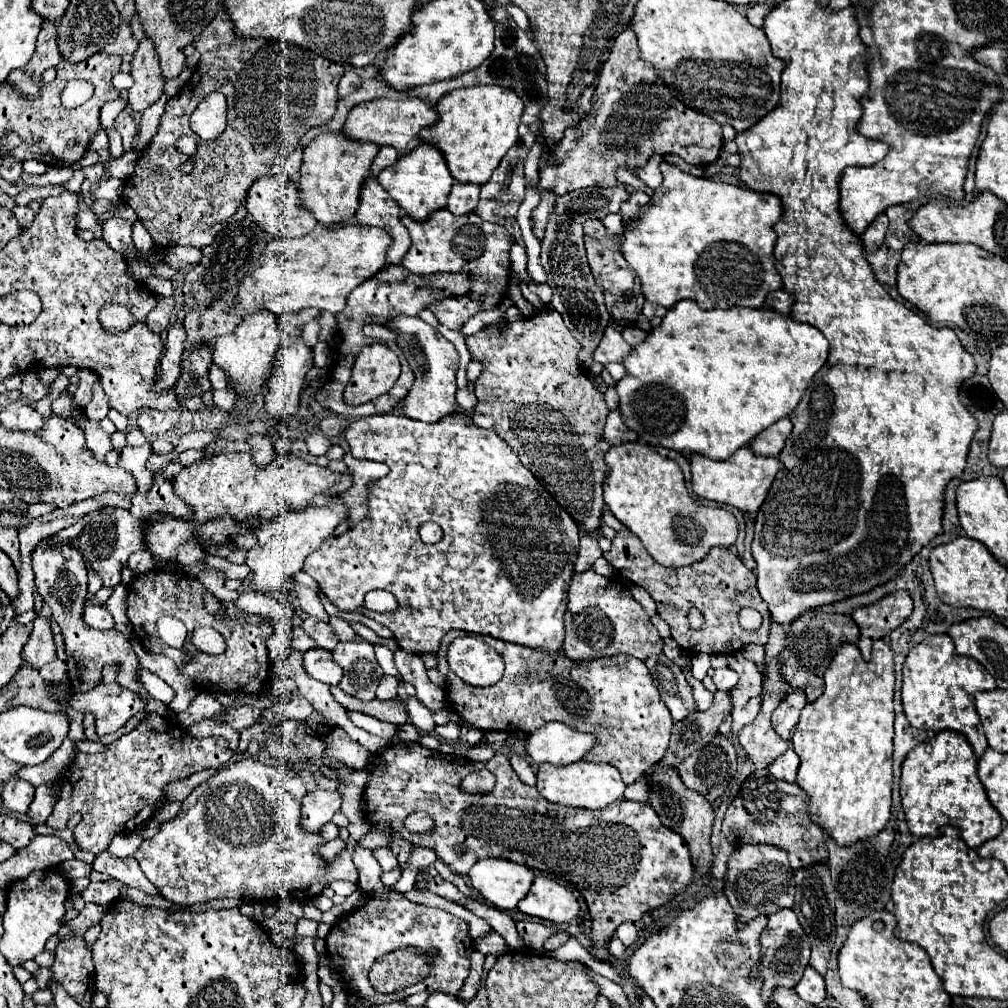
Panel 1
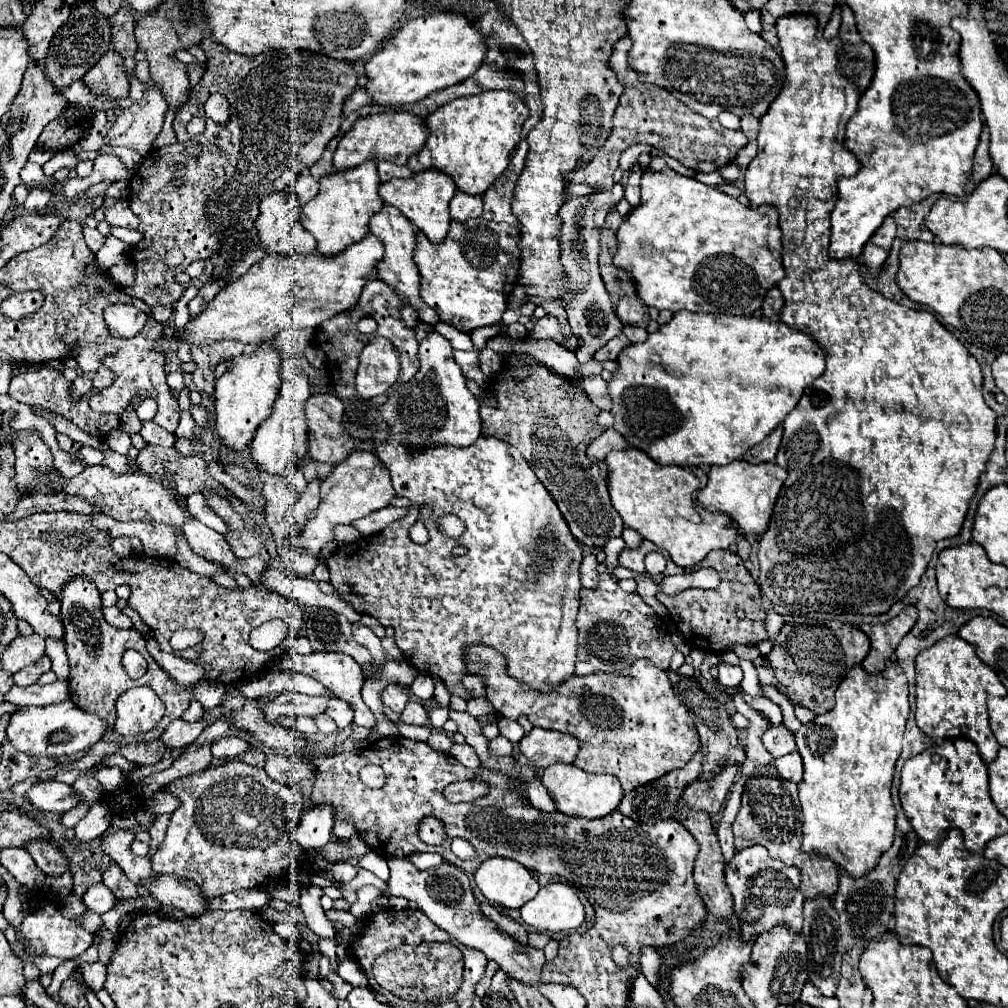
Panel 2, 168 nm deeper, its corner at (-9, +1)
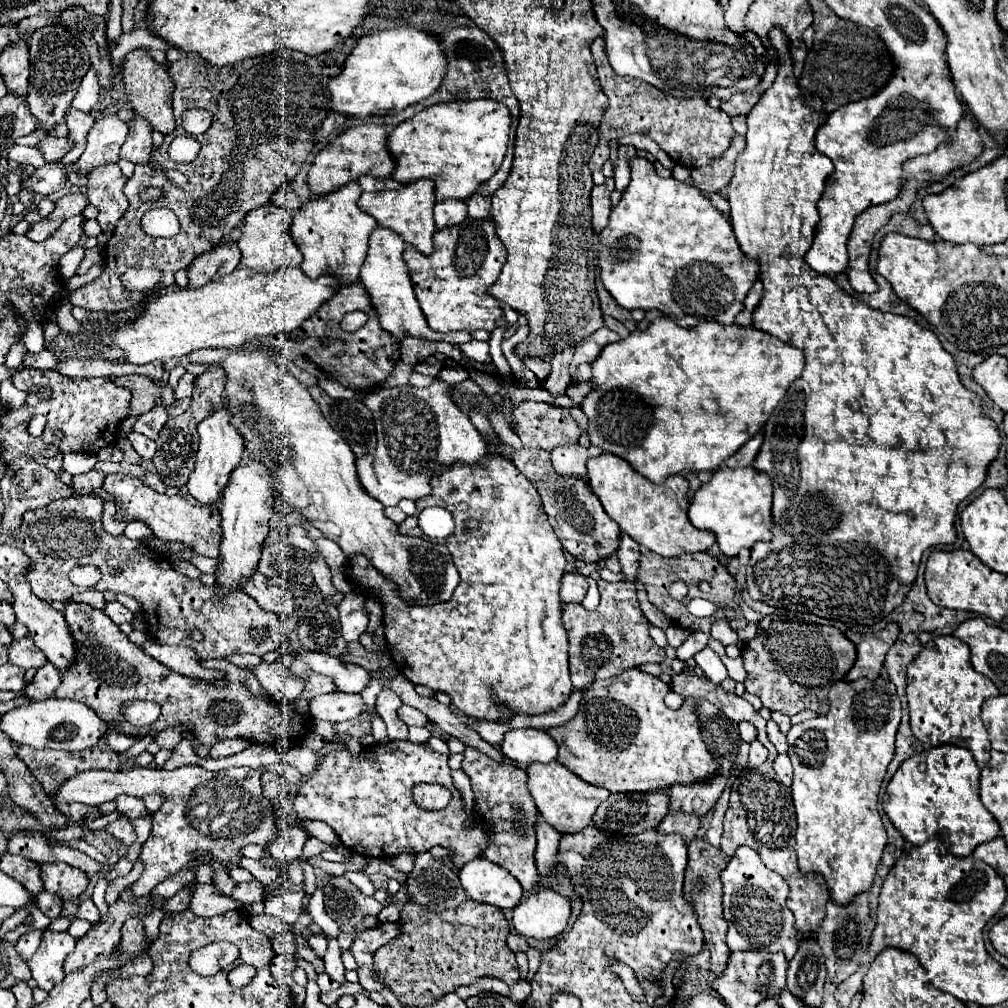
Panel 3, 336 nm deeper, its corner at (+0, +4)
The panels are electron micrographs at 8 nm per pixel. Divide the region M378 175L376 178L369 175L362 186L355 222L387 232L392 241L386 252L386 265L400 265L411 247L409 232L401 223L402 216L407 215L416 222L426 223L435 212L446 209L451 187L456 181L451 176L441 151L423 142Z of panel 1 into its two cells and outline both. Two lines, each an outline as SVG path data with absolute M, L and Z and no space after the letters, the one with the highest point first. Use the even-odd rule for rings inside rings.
M423 142L409 154L399 157L393 166L383 169L378 175L376 180L380 187L402 208L404 215L420 223L426 223L438 210L446 209L451 187L456 182L441 151Z
M369 175L360 192L360 204L355 214L355 222L381 228L391 236L391 244L386 252L386 265L400 265L411 247L409 232L401 218L402 208L380 187L379 182Z

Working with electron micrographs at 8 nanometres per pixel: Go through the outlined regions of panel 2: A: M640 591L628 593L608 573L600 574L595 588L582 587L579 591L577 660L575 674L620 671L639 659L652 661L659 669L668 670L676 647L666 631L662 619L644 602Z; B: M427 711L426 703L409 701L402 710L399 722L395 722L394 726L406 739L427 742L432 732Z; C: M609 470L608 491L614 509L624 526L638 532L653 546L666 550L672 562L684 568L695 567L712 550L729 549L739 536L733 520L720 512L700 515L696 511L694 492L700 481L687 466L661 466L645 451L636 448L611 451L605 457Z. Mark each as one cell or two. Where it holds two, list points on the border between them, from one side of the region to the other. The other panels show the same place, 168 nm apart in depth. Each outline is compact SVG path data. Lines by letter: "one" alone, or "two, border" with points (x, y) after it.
A: one
B: two, border (400, 720), (409, 724), (428, 726)
C: one

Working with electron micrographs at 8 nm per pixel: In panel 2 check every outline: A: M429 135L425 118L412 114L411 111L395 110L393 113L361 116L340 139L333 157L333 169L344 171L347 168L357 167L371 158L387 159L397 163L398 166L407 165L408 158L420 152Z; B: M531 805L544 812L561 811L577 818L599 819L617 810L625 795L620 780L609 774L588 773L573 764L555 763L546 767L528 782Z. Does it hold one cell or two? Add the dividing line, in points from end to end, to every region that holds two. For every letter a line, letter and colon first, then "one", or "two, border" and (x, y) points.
A: one
B: two, border (540, 773), (541, 782), (556, 809)

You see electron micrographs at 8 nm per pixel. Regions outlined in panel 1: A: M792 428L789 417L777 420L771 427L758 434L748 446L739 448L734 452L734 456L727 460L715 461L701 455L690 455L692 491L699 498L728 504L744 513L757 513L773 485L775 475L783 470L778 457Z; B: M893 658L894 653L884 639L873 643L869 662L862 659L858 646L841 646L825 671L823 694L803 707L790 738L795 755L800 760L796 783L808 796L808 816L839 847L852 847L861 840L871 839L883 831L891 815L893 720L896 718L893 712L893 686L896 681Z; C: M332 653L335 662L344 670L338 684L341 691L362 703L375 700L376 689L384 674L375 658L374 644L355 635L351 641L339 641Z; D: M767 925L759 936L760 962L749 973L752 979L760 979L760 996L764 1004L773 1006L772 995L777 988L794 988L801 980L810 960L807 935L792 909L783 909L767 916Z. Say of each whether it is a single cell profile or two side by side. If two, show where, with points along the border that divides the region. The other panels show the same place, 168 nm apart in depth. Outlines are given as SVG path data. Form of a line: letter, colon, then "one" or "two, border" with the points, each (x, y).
A: two, border (749, 445), (757, 455), (777, 458)
B: one
C: one
D: one

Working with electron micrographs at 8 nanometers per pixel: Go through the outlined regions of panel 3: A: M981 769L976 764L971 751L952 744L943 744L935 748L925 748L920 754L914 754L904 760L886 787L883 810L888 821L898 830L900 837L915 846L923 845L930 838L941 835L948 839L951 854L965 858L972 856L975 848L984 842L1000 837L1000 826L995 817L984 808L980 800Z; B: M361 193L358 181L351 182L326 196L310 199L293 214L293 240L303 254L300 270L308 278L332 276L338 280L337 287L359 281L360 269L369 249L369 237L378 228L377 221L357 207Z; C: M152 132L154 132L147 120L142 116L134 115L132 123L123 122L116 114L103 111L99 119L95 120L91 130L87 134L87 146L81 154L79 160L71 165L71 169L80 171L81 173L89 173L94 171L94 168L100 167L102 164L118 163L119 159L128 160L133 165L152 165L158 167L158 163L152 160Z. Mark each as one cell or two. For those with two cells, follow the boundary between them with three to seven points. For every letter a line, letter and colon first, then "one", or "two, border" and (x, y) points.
A: one
B: one
C: two, border (128, 125), (126, 137), (120, 145), (118, 153), (120, 158)

